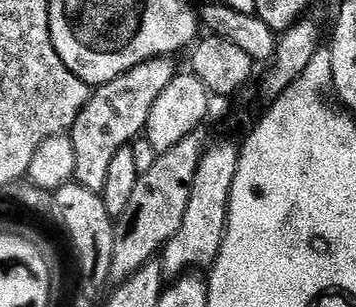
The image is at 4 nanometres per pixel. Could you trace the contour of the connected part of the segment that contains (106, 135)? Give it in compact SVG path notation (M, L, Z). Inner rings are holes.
M172 56L156 57L139 67L131 67L123 75L111 79L105 85L98 85L92 90L89 102L75 119L71 136L75 143L77 168L80 176L93 177L97 183L104 182L108 167L116 153L125 145L136 142L146 132L148 116L159 95L179 74L179 68Z

